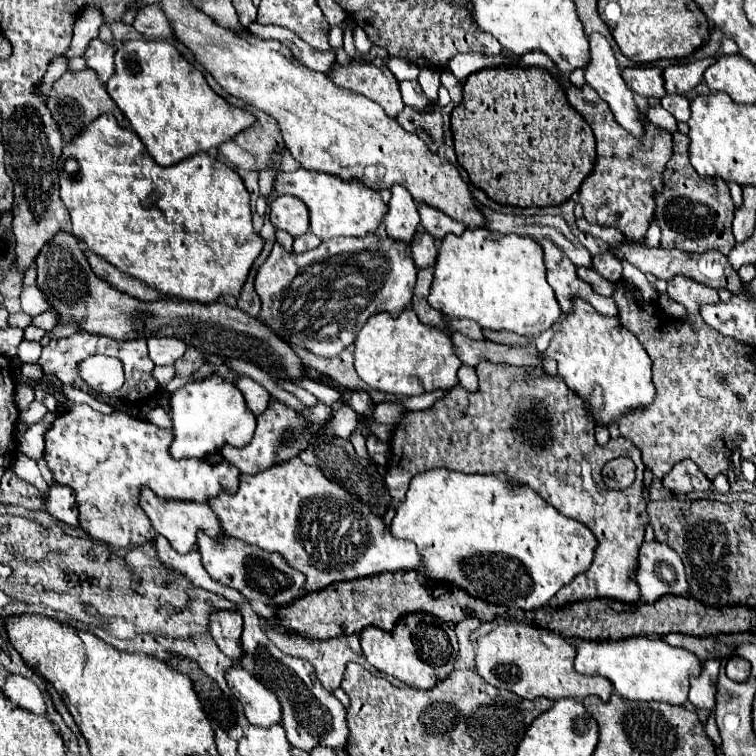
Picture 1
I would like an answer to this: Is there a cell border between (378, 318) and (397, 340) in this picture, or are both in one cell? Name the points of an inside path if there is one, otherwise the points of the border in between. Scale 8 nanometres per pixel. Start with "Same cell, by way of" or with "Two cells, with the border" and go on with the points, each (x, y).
Same cell, by way of (385, 332), (393, 342)

